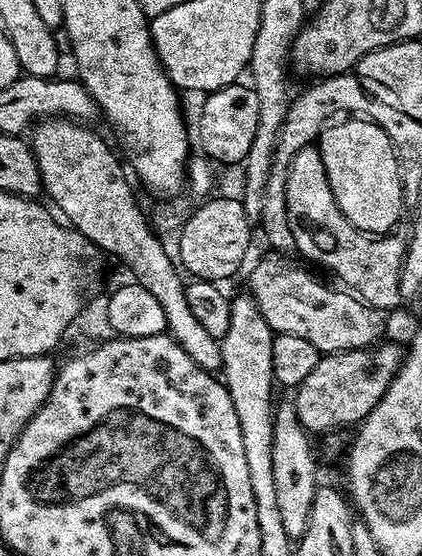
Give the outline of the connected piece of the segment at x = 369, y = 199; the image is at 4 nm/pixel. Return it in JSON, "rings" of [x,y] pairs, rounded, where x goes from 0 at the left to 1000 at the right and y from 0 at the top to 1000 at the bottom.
{"rings":[[[820,210],[784,219],[754,245],[749,263],[768,282],[768,311],[777,311],[777,333],[787,333],[787,354],[806,383],[872,423],[927,421],[957,387],[957,331],[943,277],[919,239],[872,214]]]}

